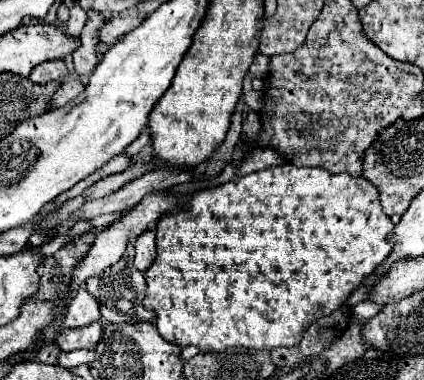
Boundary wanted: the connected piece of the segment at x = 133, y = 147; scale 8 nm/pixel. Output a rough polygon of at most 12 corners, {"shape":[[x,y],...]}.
{"shape":[[143,131],[123,151],[127,157],[135,157],[147,143],[149,133]]}

